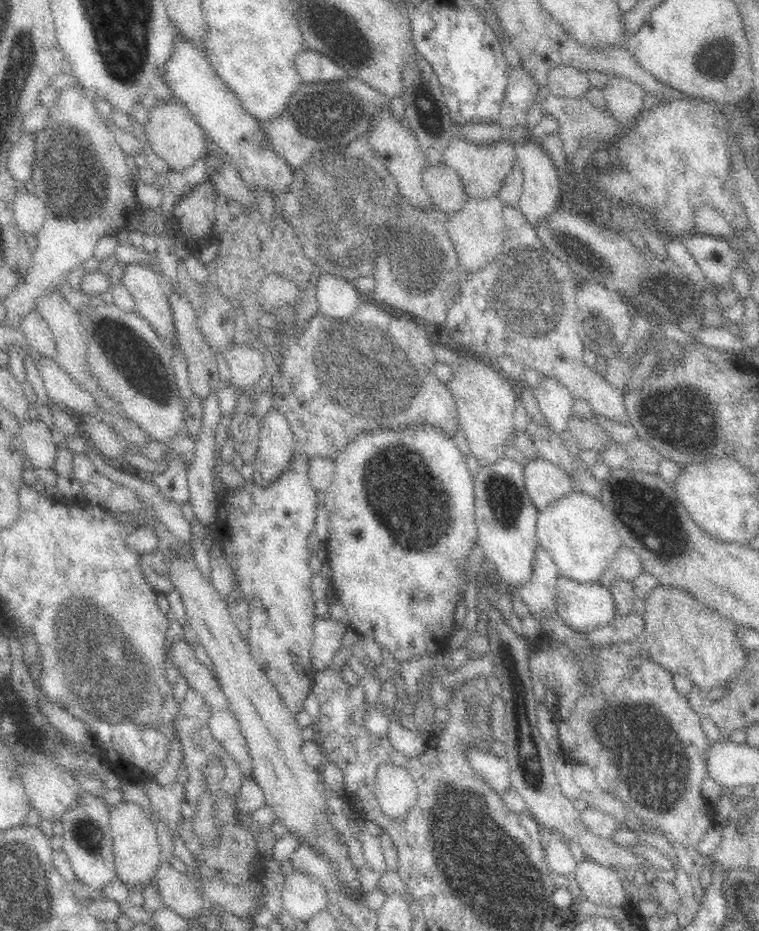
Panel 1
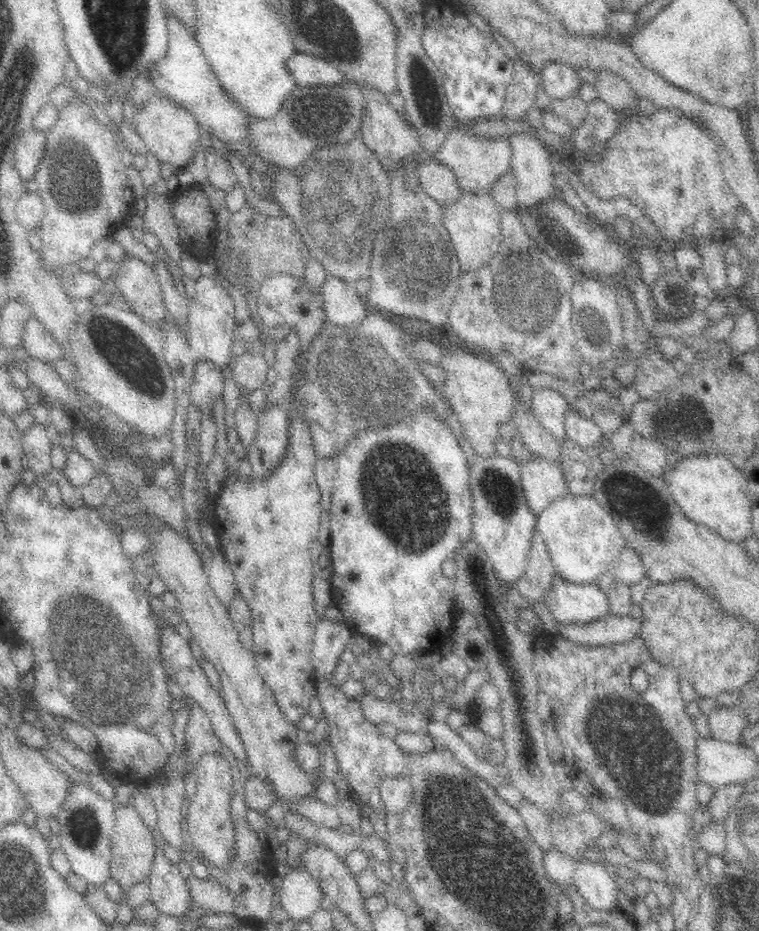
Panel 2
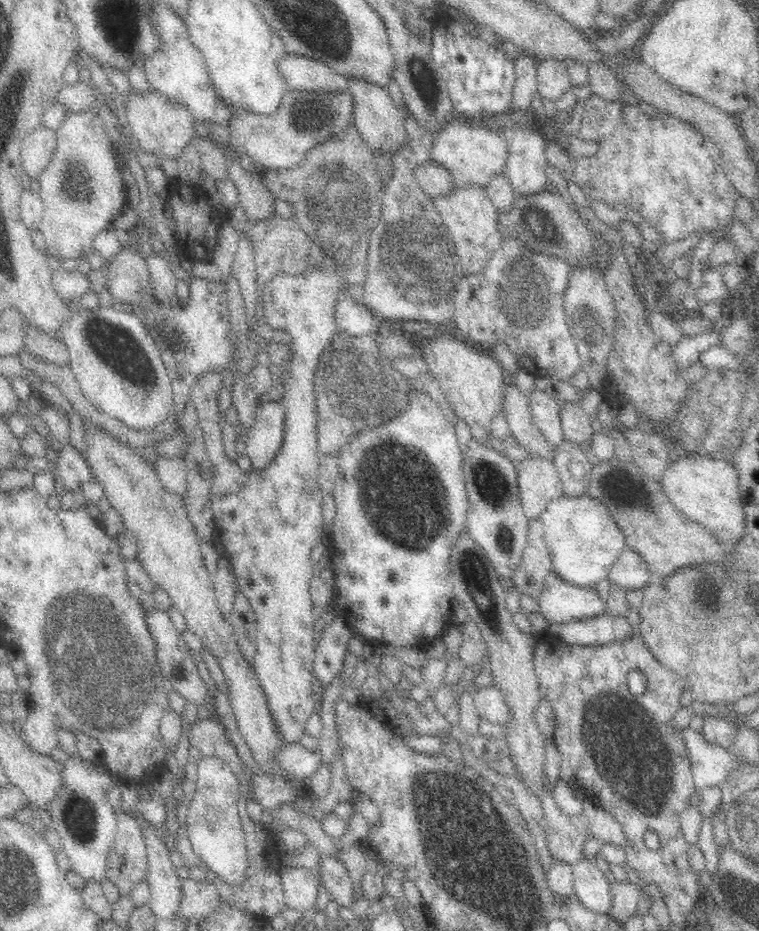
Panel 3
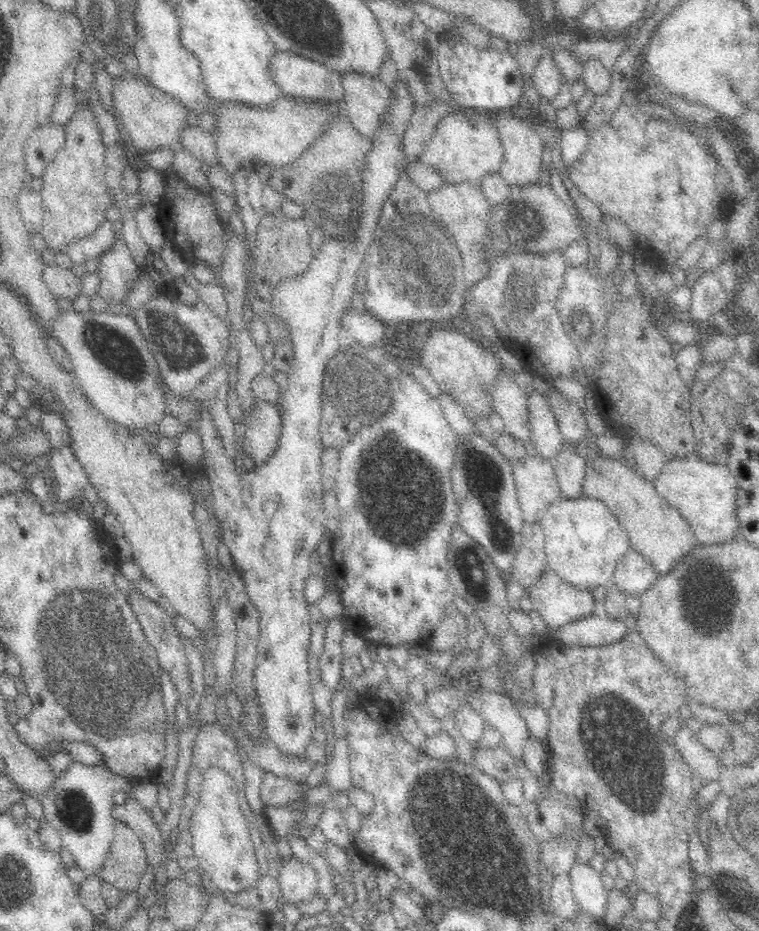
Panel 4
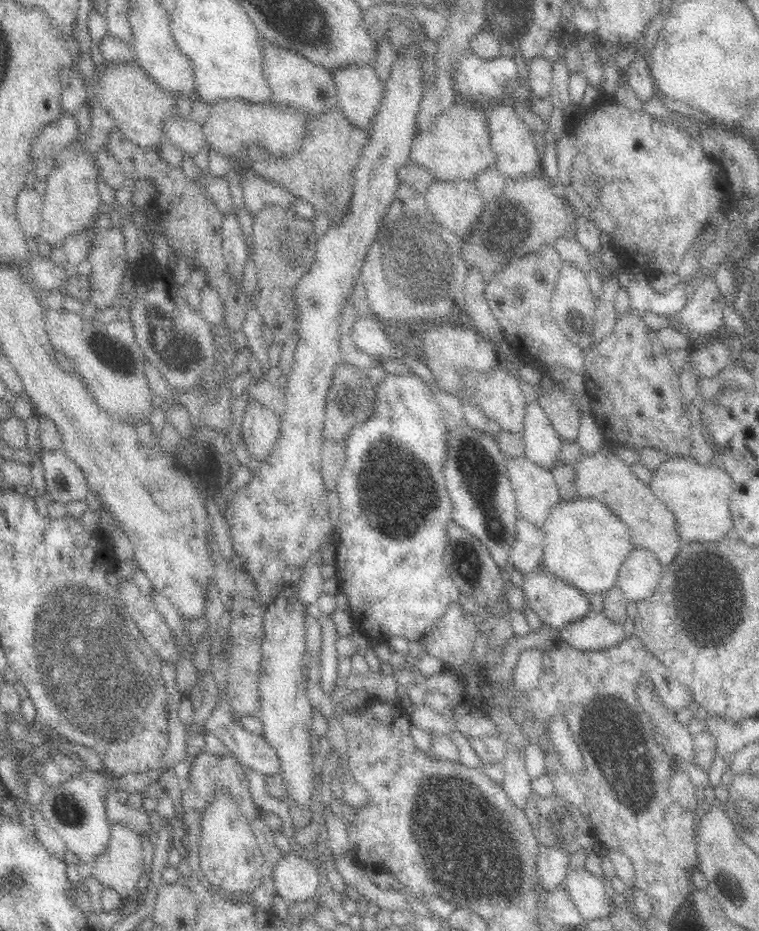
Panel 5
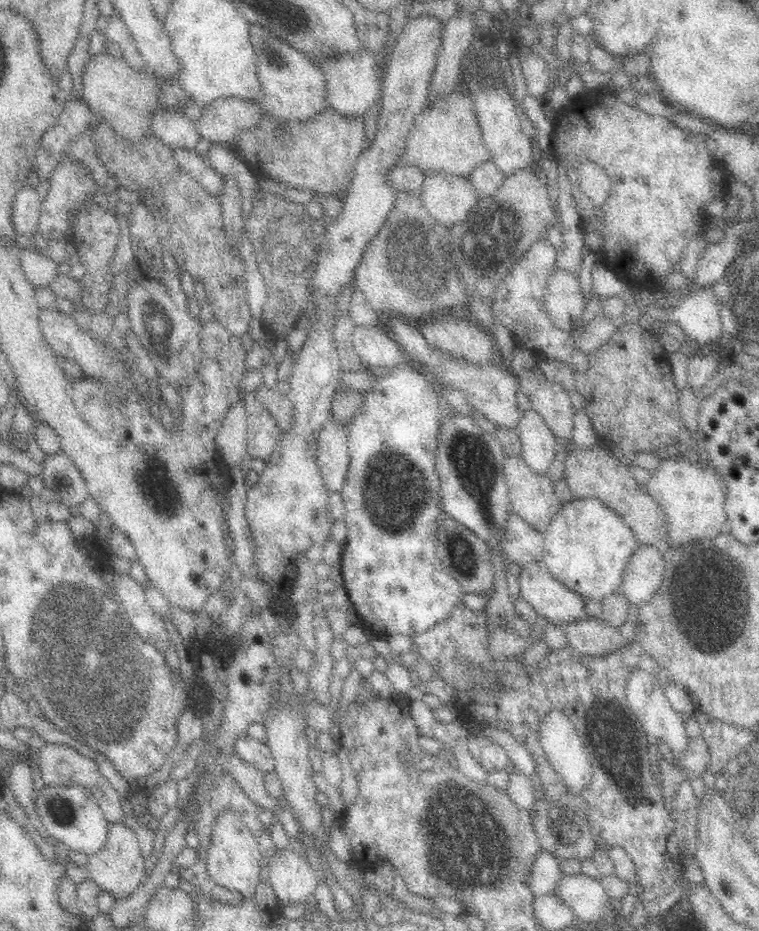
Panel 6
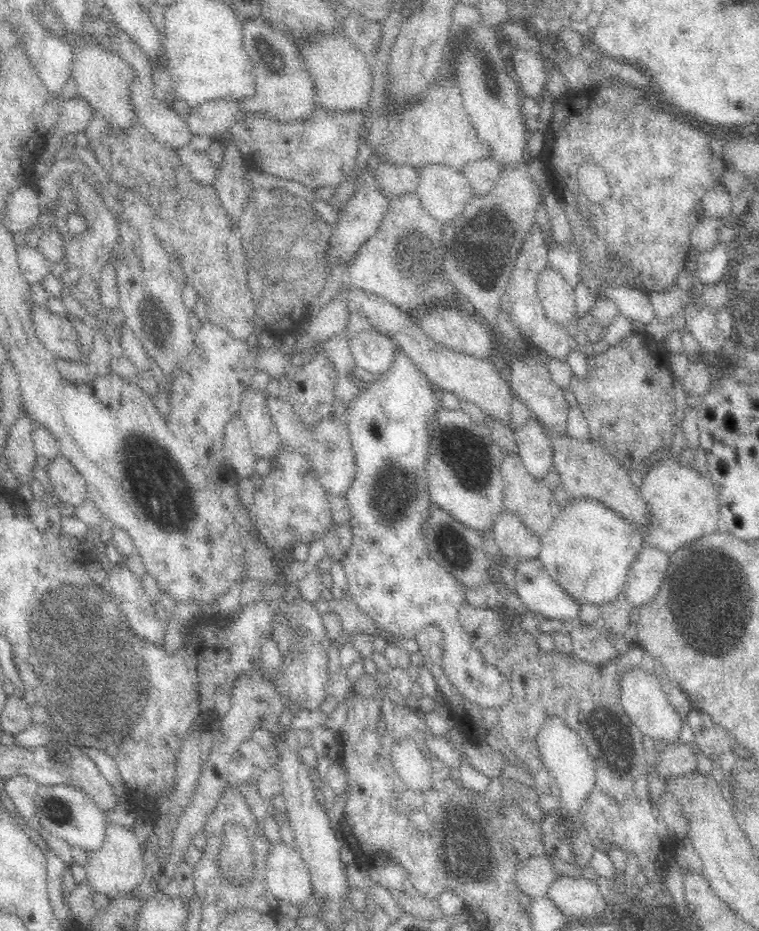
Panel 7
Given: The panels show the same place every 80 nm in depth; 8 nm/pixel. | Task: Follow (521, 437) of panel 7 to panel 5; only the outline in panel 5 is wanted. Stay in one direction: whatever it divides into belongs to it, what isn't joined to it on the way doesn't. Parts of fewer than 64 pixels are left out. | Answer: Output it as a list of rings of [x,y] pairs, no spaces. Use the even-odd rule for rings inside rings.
[[[533,401],[525,409],[523,421],[524,458],[542,469],[551,470],[561,447],[561,439],[551,426],[552,417]]]

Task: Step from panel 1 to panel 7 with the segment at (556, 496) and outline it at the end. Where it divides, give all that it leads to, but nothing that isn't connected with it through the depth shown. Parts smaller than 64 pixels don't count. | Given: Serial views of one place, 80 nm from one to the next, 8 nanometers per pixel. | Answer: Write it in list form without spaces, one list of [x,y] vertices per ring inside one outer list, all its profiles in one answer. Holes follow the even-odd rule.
[[[506,453],[499,469],[502,487],[504,487],[502,509],[514,514],[540,538],[550,528],[552,521],[562,510],[553,498],[552,489],[545,480],[536,480],[530,477],[517,453]]]

